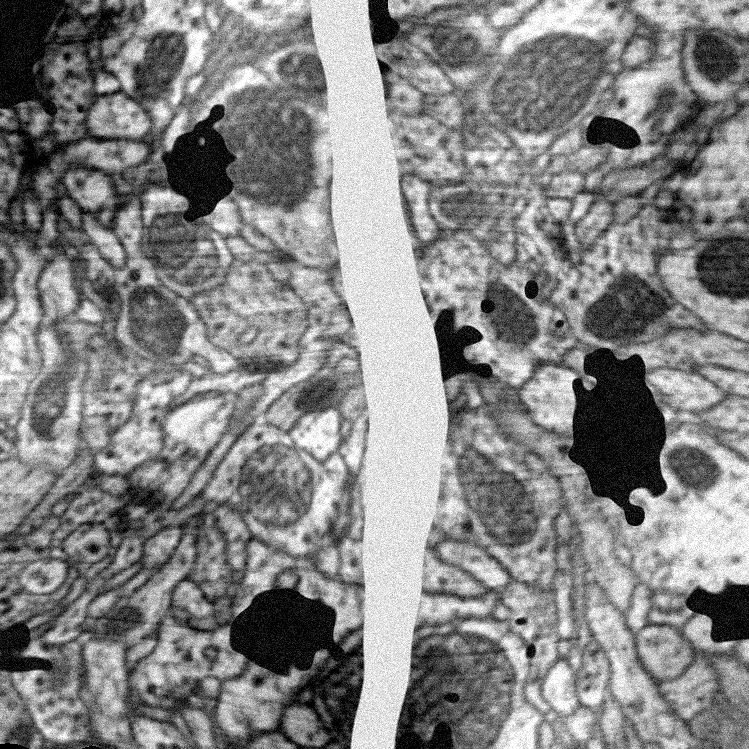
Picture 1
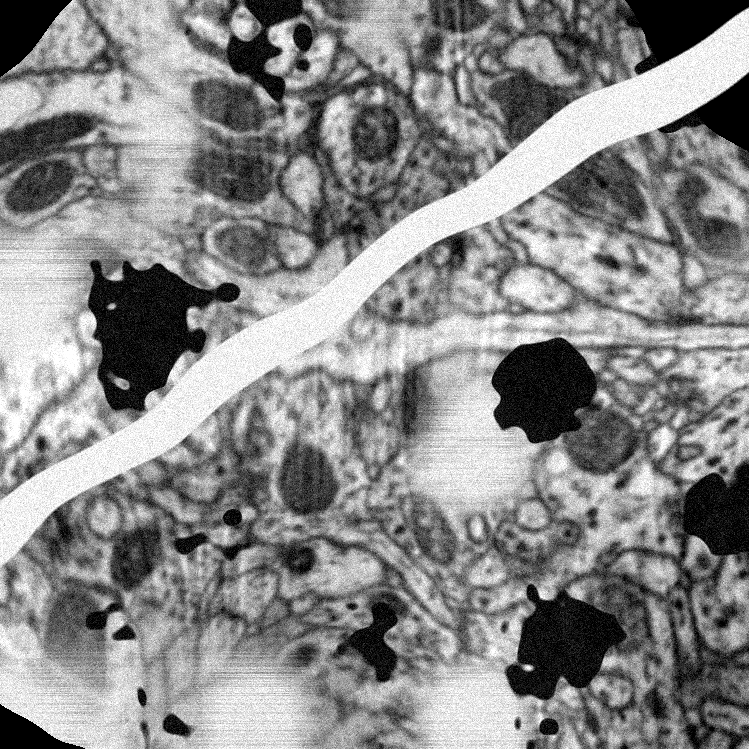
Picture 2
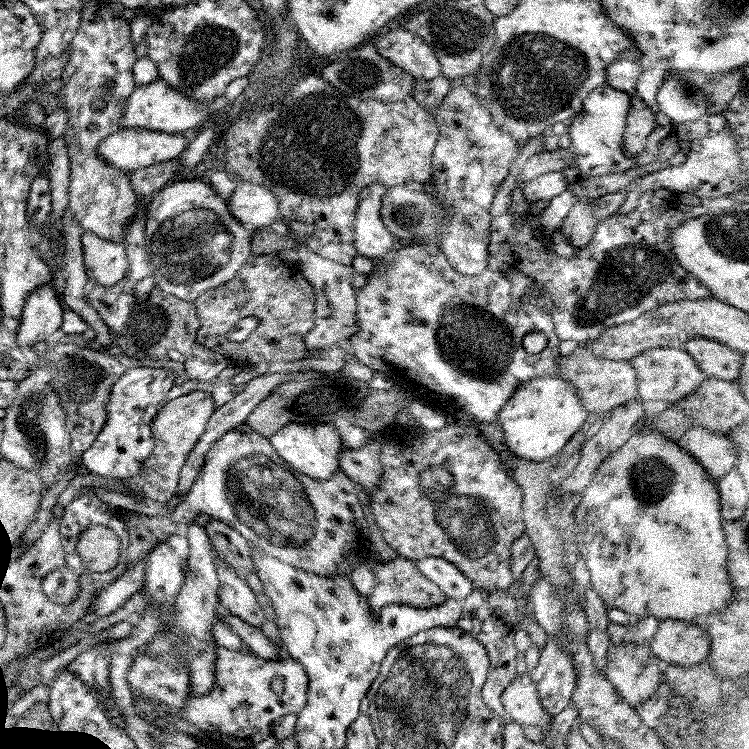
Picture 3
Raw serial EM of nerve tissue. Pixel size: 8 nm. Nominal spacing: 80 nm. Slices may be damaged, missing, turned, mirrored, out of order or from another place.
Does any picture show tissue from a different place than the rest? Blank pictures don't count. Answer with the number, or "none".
none

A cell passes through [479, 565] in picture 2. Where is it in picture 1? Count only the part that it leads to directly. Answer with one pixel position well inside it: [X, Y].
[467, 557]

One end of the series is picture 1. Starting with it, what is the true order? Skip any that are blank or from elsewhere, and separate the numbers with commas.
1, 3, 2

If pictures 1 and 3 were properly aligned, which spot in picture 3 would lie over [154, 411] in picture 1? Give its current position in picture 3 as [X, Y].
[137, 412]

